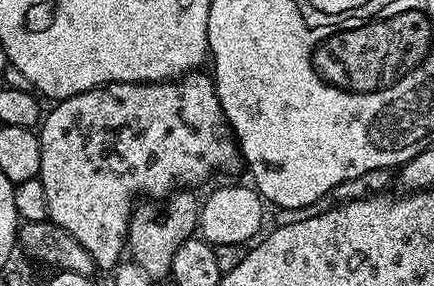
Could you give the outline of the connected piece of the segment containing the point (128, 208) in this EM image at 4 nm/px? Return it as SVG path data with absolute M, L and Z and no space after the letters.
M196 69L165 83L107 83L58 100L55 108L42 116L37 128L41 141L38 179L45 185L50 222L69 232L93 257L96 268L114 269L124 258L127 226L140 197L159 201L176 189L194 188L194 183L205 182L214 171L241 167L239 140L221 109L215 80L205 72Z

